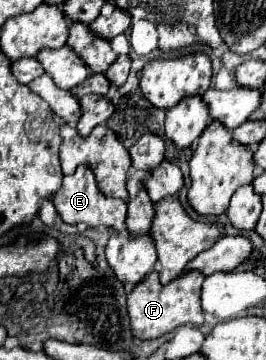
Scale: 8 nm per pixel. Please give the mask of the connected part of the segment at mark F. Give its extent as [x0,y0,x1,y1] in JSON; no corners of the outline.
[127,272,205,340]

